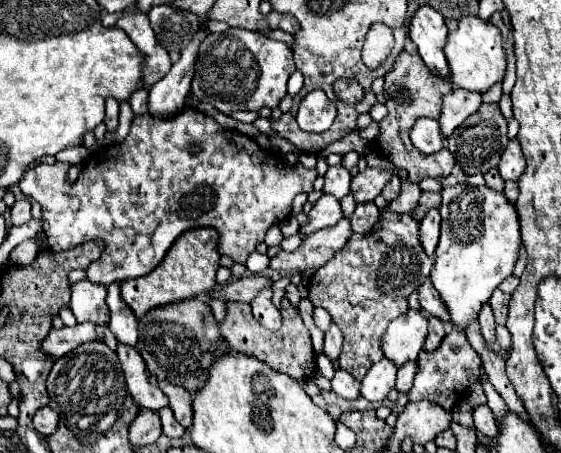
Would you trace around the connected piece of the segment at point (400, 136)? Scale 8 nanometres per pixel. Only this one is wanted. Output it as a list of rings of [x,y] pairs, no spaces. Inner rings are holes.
[[[402,51],[398,55],[396,67],[392,73],[388,73],[384,77],[384,83],[386,83],[384,97],[386,97],[388,115],[380,121],[380,135],[376,137],[378,153],[382,153],[386,159],[390,159],[394,163],[394,167],[406,169],[412,181],[422,181],[426,177],[438,179],[438,177],[450,175],[452,167],[456,163],[454,157],[450,155],[450,151],[443,148],[434,155],[424,155],[412,145],[408,133],[418,117],[438,117],[440,115],[442,97],[452,91],[452,83],[434,75],[418,53],[406,53],[406,51]]]

